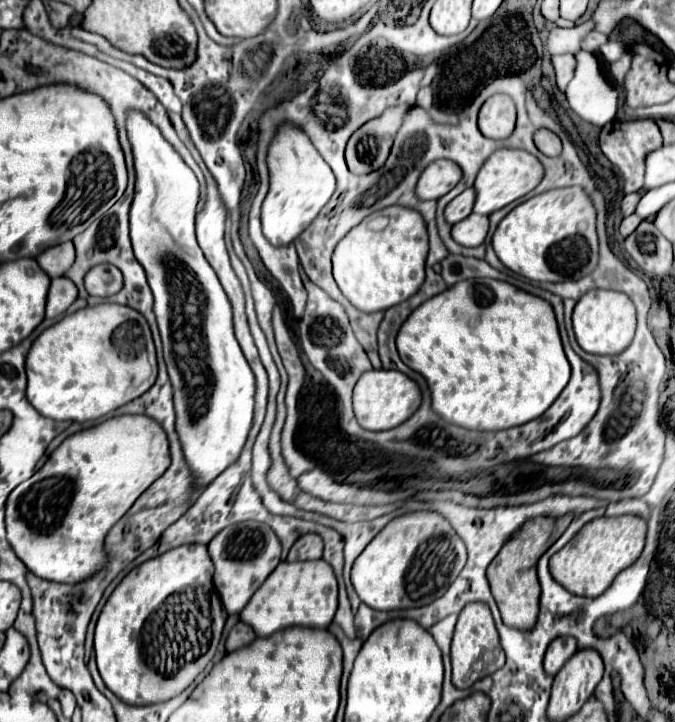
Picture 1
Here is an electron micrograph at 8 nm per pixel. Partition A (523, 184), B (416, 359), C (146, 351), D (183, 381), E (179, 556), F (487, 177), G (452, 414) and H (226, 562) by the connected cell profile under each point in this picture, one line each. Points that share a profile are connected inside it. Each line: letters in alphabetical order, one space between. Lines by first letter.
A F
B G
C
D
E
H

